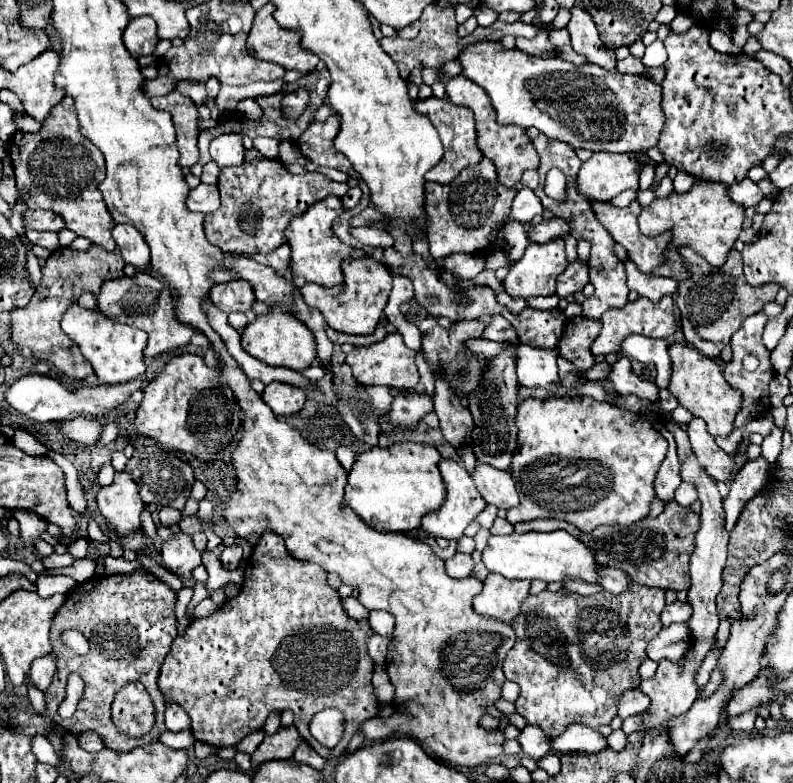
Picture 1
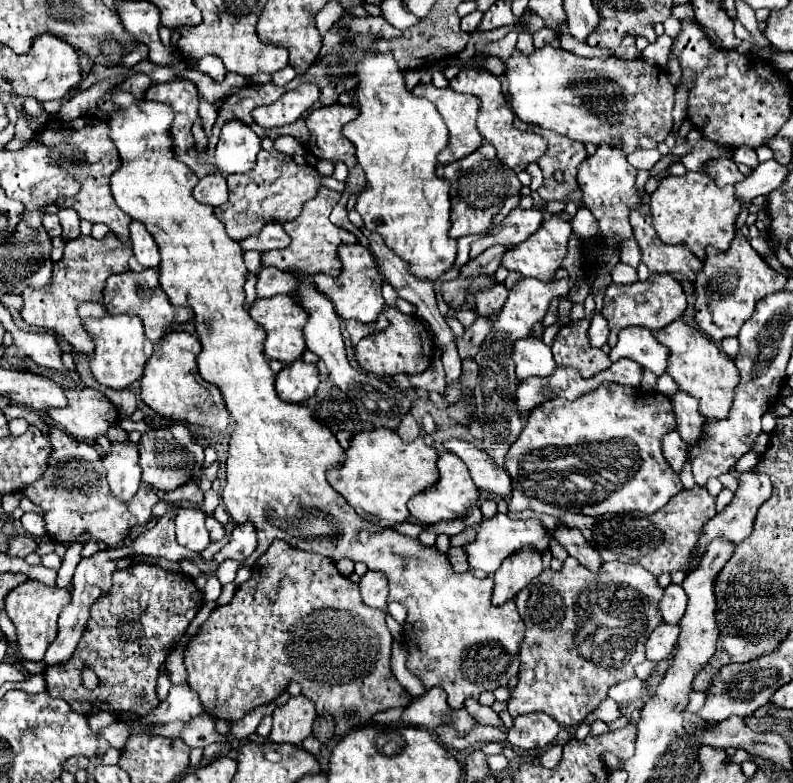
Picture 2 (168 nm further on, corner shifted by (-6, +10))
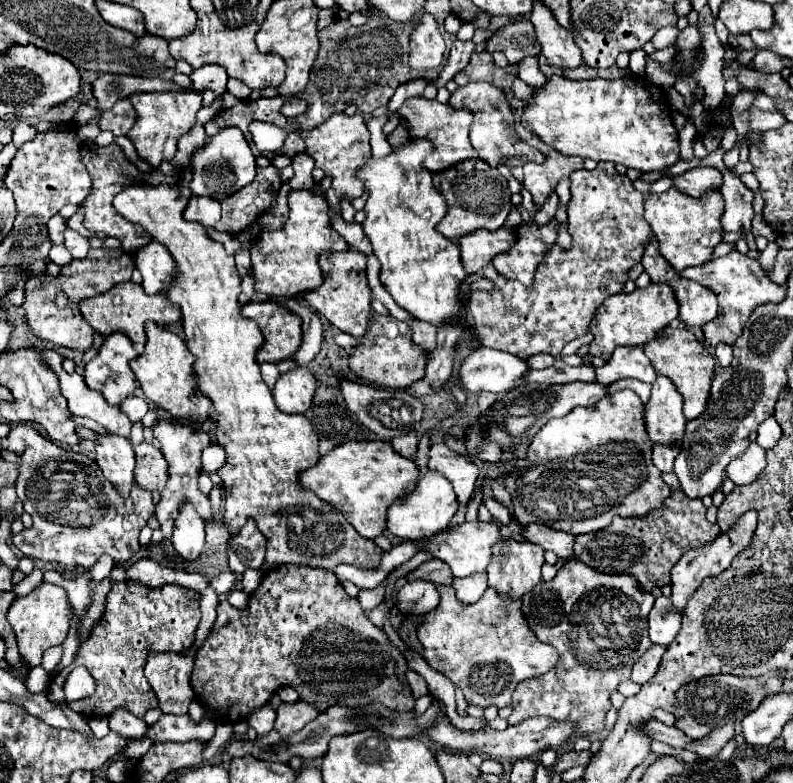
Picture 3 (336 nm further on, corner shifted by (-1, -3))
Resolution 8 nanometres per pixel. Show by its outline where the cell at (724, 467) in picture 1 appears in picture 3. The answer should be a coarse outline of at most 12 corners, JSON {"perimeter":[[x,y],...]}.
{"perimeter":[[665,377],[645,405],[653,443],[685,435],[683,399]]}

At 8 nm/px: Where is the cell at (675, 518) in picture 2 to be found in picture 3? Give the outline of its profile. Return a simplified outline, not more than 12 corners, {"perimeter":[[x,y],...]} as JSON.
{"perimeter":[[671,493],[645,519],[575,537],[575,557],[633,575],[671,583],[689,549],[719,535],[701,499]]}

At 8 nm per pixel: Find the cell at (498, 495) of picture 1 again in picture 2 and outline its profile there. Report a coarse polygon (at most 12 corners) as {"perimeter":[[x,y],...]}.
{"perimeter":[[472,442],[442,444],[462,458],[478,490],[508,496],[510,476]]}

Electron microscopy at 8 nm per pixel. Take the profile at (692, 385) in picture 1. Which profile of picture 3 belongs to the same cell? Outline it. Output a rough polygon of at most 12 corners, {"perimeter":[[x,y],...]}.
{"perimeter":[[667,327],[643,351],[683,395],[707,409],[715,359],[689,329]]}

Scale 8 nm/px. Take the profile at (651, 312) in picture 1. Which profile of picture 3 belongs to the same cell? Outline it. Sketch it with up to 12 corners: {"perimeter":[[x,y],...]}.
{"perimeter":[[669,285],[607,297],[589,353],[645,345],[677,319]]}

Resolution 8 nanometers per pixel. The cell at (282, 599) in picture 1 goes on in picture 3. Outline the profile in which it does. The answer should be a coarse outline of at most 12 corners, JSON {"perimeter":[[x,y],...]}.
{"perimeter":[[335,573],[219,603],[191,687],[215,721],[283,685],[411,711],[407,663]]}

